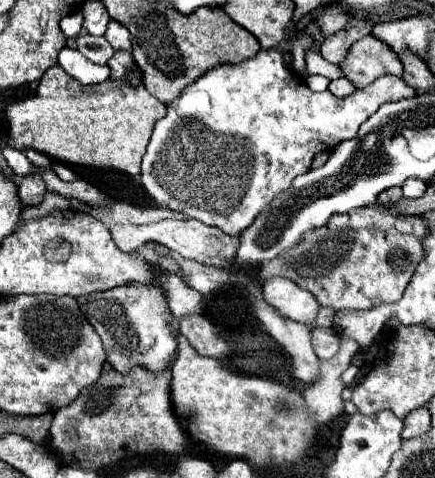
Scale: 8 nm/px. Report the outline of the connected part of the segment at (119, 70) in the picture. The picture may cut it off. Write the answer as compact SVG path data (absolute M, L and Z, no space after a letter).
M115 51L115 55L109 61L109 69L111 69L111 79L113 81L121 81L121 83L131 85L131 87L139 87L143 83L141 81L141 71L135 65L129 51Z

